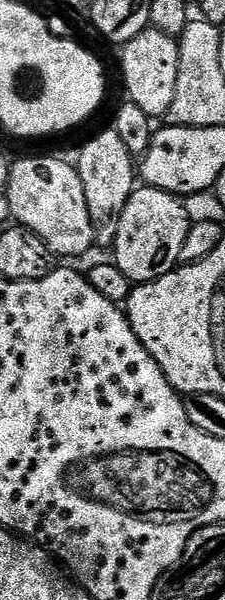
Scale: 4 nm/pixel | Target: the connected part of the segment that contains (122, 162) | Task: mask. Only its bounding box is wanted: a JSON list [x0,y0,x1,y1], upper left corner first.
[75,130,135,249]

